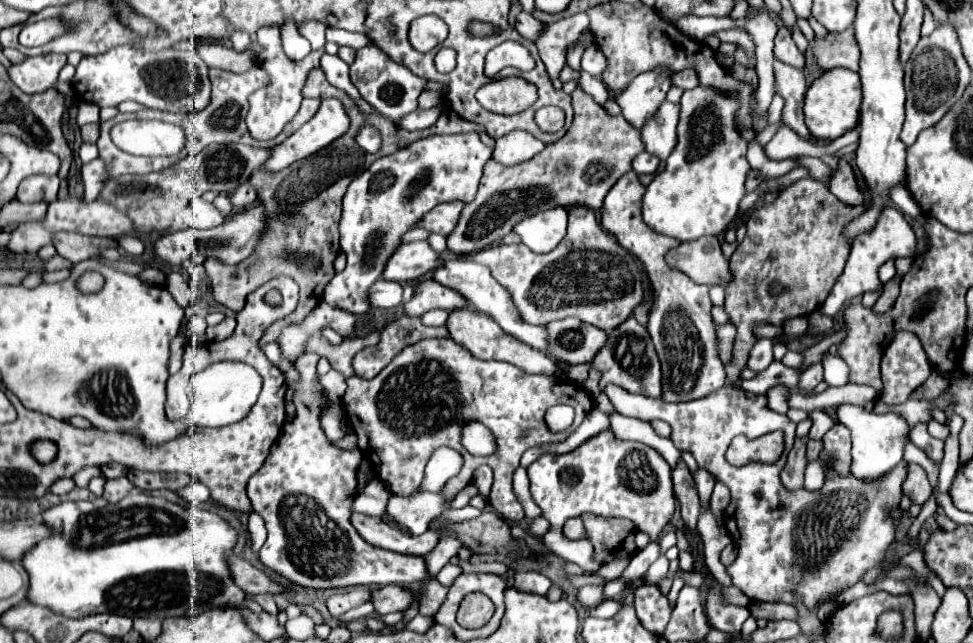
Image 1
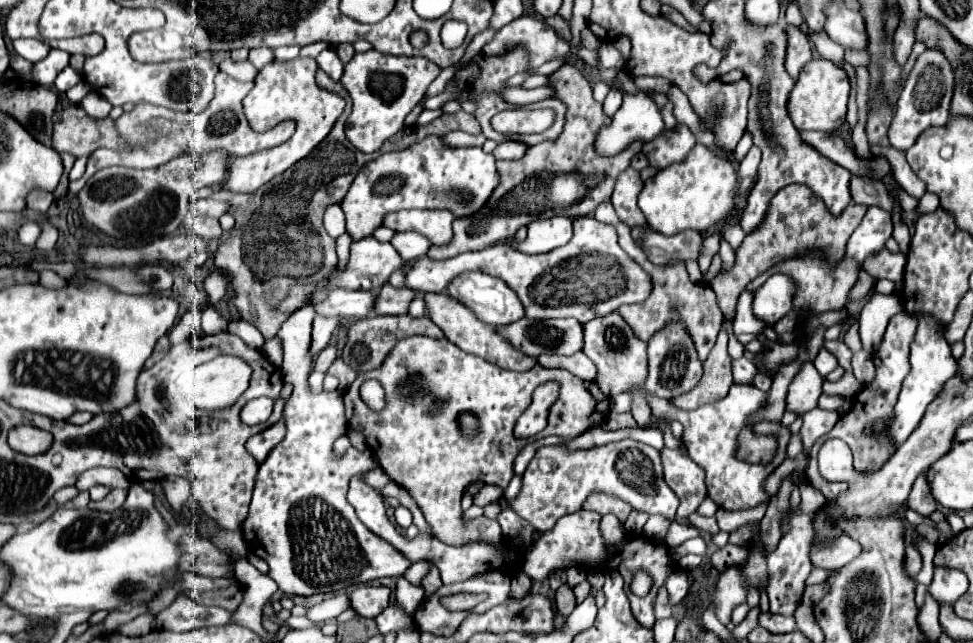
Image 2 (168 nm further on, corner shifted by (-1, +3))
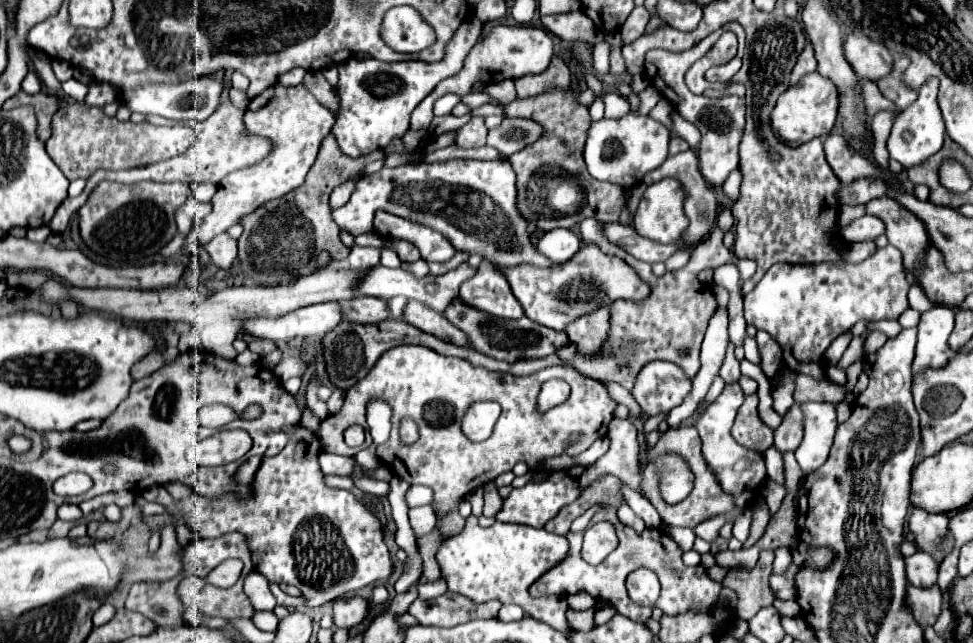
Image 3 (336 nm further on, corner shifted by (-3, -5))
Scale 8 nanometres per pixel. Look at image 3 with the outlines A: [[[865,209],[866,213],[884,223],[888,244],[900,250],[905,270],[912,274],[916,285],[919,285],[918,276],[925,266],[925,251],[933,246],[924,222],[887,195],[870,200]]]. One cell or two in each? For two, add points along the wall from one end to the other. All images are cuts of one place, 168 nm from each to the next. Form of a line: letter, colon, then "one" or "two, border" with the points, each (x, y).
A: one

